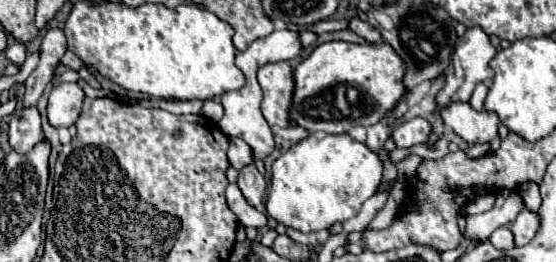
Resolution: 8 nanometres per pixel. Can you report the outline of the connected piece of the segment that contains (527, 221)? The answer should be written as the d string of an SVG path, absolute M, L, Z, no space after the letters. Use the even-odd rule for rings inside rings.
M524 209L518 217L516 223L512 223L512 233L514 233L514 241L516 245L526 245L534 239L534 235L540 231L540 217L536 211L532 209Z

